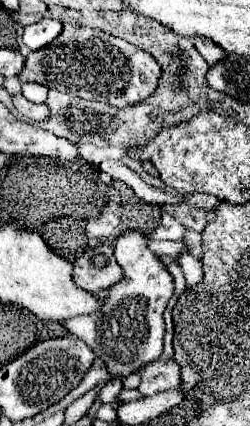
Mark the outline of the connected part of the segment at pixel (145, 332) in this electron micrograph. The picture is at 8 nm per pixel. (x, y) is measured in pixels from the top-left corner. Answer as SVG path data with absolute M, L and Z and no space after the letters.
M127 232L117 238L115 260L123 268L123 278L117 286L107 290L103 306L95 310L95 314L69 318L63 326L105 362L111 378L125 378L157 360L163 352L163 310L173 294L173 278L161 260L147 248L147 240L141 232Z

